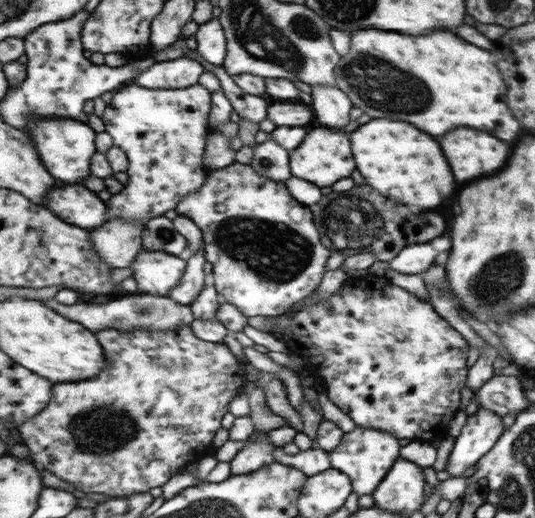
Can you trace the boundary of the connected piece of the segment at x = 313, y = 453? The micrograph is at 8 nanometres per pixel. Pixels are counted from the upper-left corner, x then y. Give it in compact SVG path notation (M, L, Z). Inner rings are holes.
M274 447L271 454L273 454L273 459L277 463L300 469L300 472L303 472L308 477L314 476L314 474L318 474L318 472L322 472L331 467L327 451L318 448L299 451L294 455L288 455L281 452L279 447Z

